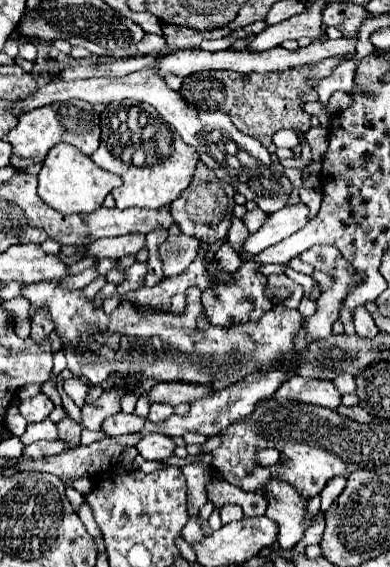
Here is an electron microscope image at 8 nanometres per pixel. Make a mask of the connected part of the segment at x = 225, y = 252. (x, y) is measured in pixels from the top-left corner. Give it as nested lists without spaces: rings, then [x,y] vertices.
[[[227,242],[219,248],[215,254],[215,258],[219,263],[218,268],[230,274],[236,272],[236,270],[242,266],[242,261],[238,254],[236,254]]]

